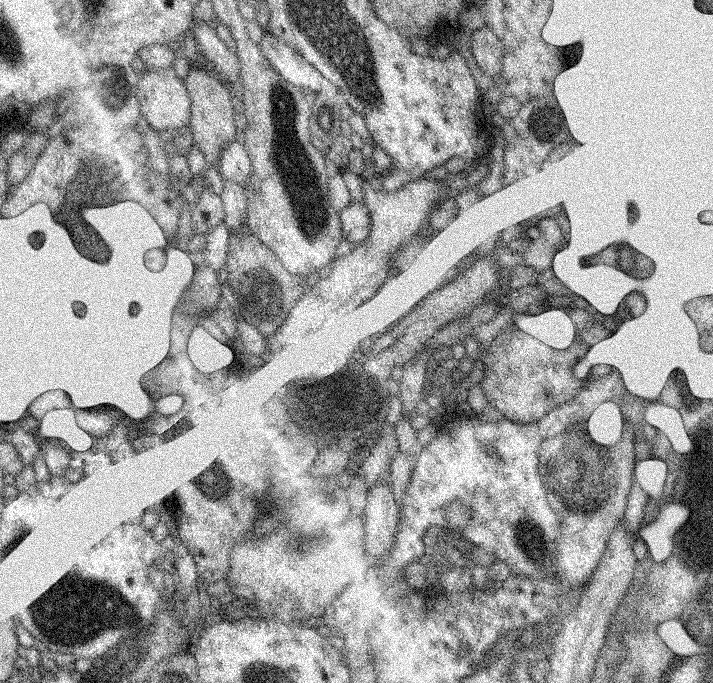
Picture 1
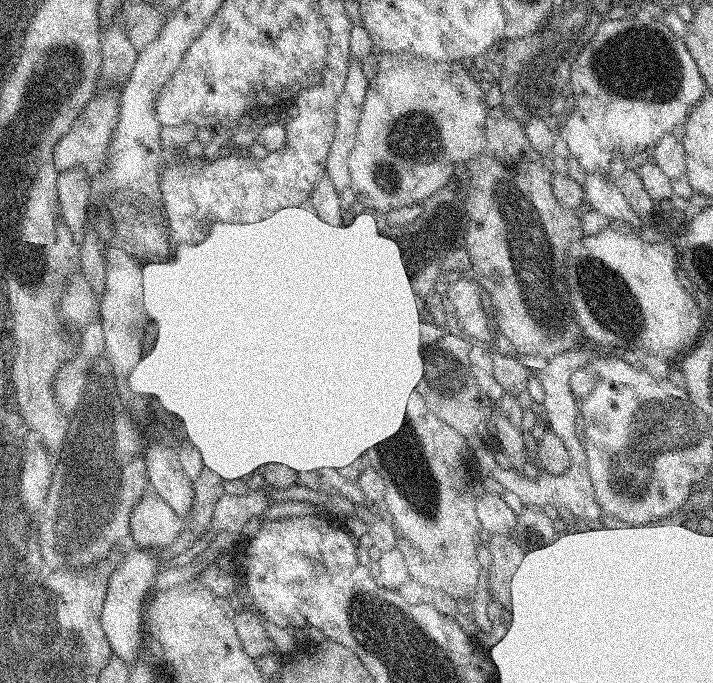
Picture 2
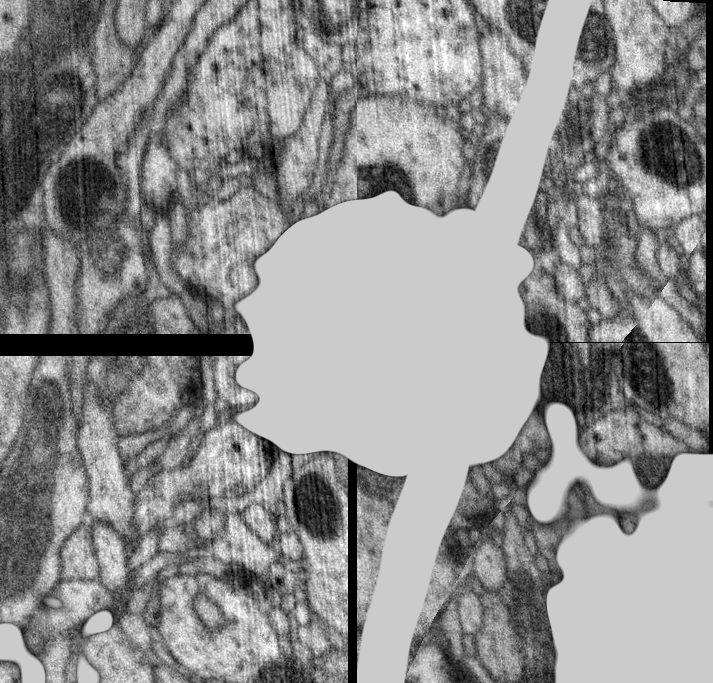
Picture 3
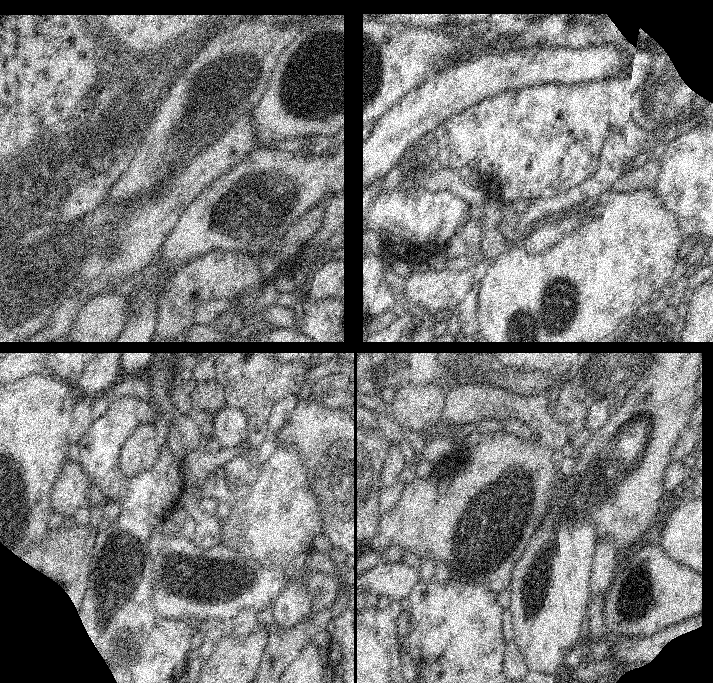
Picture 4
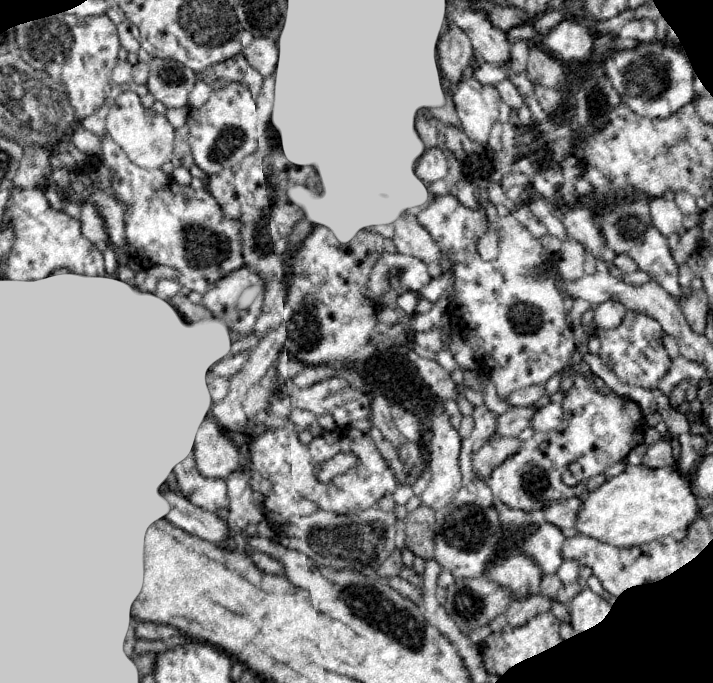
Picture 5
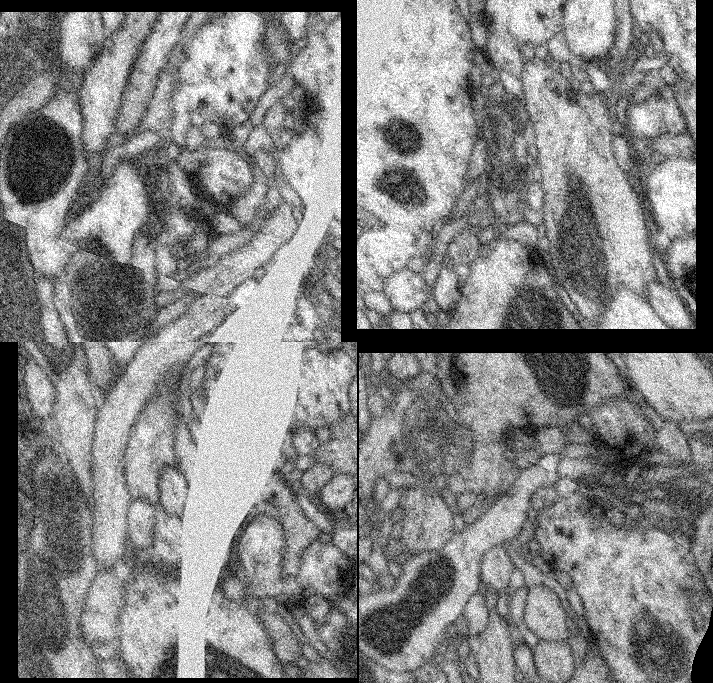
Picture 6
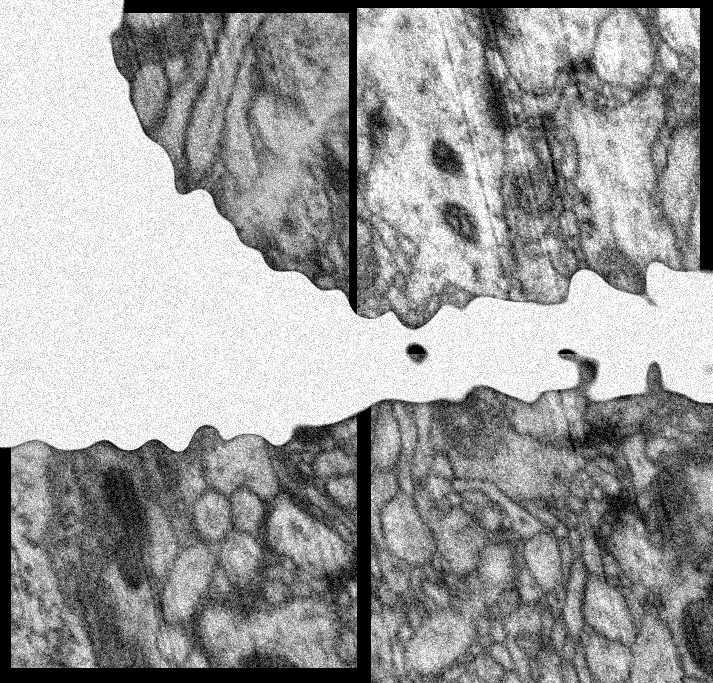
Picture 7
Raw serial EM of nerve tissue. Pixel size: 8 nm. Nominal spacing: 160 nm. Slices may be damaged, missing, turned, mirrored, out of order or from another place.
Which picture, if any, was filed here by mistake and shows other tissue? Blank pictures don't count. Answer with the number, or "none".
5

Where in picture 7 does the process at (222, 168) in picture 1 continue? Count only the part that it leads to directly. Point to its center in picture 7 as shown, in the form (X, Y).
(542, 553)

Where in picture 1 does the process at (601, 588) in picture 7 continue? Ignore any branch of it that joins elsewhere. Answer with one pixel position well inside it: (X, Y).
(162, 101)

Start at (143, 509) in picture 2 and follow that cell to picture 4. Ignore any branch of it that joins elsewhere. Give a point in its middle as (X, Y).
(103, 317)

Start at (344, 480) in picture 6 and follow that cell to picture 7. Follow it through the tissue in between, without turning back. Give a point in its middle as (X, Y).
(344, 491)

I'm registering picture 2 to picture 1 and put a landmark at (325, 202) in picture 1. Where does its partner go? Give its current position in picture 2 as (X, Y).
(385, 469)

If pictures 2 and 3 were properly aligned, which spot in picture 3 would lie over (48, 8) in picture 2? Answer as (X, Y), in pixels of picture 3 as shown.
(53, 36)

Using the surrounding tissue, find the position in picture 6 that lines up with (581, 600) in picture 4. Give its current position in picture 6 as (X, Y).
(663, 318)

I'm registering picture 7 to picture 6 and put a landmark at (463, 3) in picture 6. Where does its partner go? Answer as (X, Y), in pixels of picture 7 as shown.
(480, 17)

